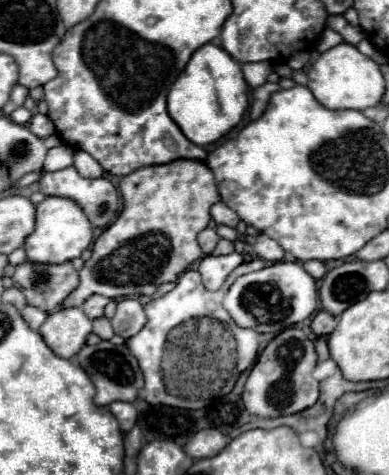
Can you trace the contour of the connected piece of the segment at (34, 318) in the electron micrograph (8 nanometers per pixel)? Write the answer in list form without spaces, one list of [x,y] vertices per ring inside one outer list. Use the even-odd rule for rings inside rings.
[[[26,306],[20,314],[22,314],[22,318],[28,322],[28,326],[34,328],[34,330],[38,330],[38,328],[44,324],[46,316],[48,316],[44,310],[40,310],[40,308],[36,308],[36,306]]]

